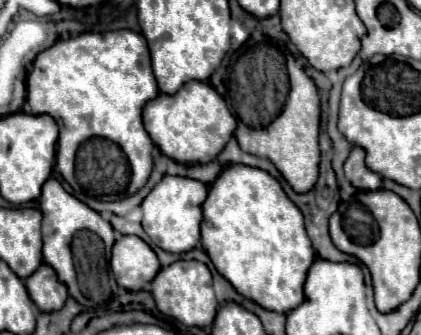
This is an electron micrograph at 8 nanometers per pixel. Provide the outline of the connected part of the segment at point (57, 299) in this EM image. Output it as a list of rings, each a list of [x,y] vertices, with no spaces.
[[[42,264],[32,276],[26,278],[26,288],[40,312],[56,312],[68,298],[66,286],[56,278],[56,272],[48,264]]]

